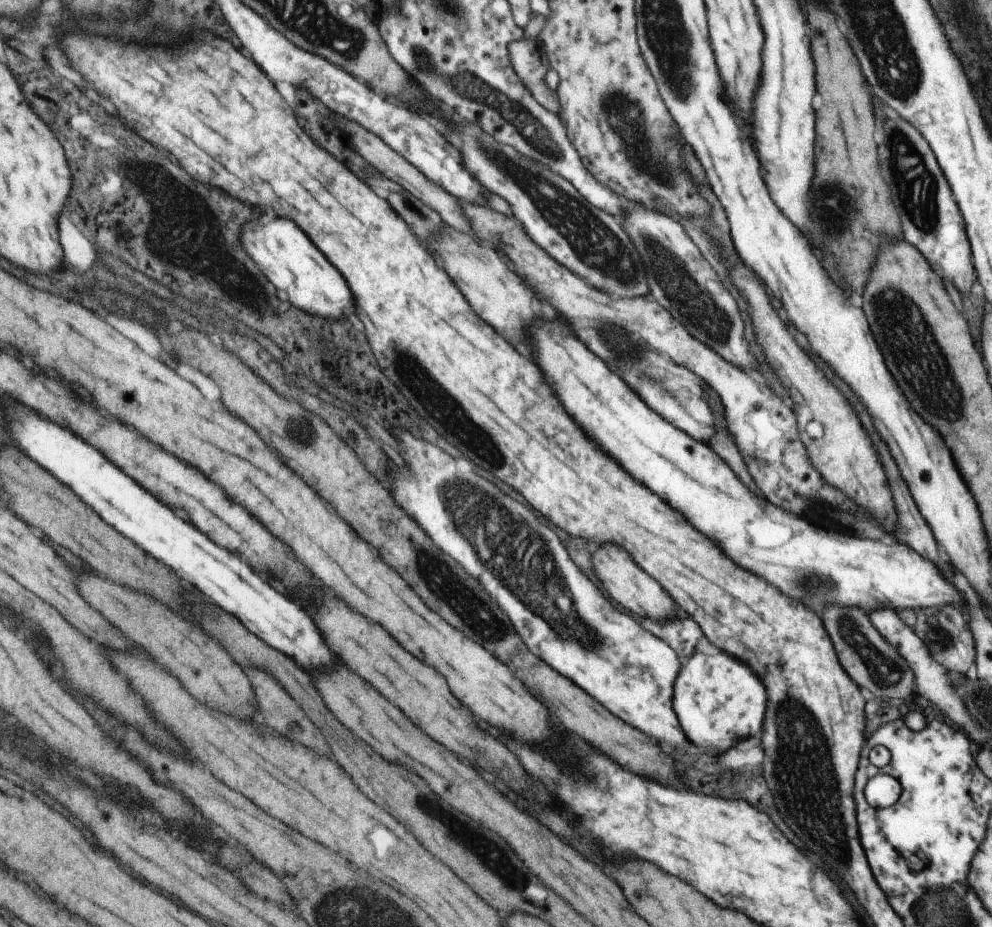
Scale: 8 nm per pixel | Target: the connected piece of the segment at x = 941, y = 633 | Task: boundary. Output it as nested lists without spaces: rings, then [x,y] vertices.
[[[943,605],[917,609],[916,615],[917,622],[911,630],[928,646],[931,658],[943,665],[949,673],[963,676],[969,666],[975,664],[976,651],[967,618],[962,611],[953,605]]]

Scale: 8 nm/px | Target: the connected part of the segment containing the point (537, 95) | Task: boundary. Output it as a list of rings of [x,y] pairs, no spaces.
[[[538,39],[513,41],[510,47],[512,69],[520,82],[528,89],[537,104],[560,118],[560,104],[556,90],[551,90],[543,81],[550,66],[546,54],[541,50]]]

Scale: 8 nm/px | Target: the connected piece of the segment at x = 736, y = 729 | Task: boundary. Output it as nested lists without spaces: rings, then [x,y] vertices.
[[[695,651],[682,661],[675,682],[677,686],[672,686],[673,710],[677,710],[677,720],[681,722],[687,740],[695,746],[707,748],[716,756],[715,742],[717,752],[721,752],[733,746],[735,740],[749,738],[761,730],[767,702],[765,690],[757,676],[737,659],[725,656],[723,652],[711,656]]]

